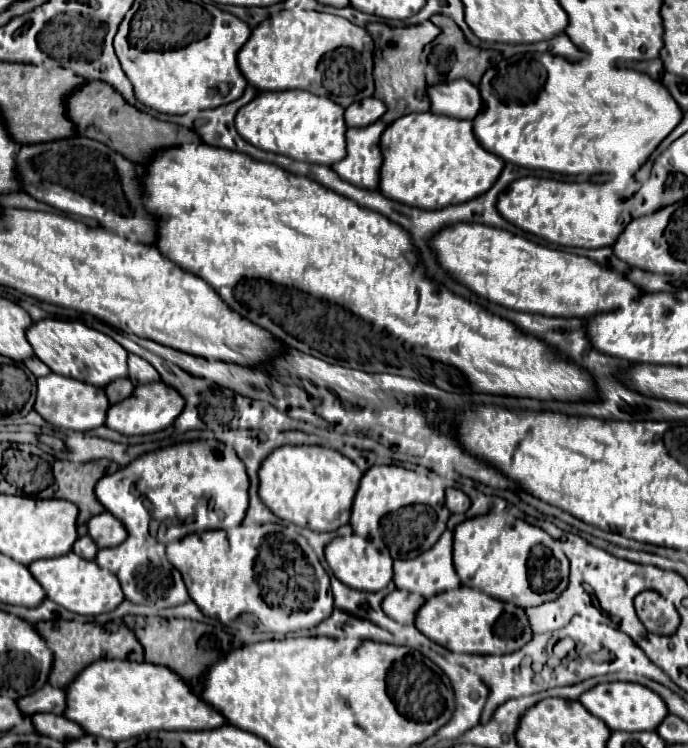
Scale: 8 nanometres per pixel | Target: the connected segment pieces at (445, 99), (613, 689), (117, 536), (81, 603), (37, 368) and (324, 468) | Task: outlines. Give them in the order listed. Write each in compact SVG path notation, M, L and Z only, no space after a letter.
M455 80L451 84L435 84L427 90L431 100L431 112L447 114L453 118L473 120L481 108L481 96L477 86L467 80Z
M607 682L607 684L597 684L583 692L579 696L579 702L599 720L607 724L609 730L623 730L623 732L641 732L641 730L655 730L661 720L667 716L667 706L665 702L651 692L649 688L641 684L631 684L631 682Z
M109 512L97 514L87 522L87 532L99 548L119 546L127 538L125 526Z
M69 552L65 556L57 556L57 558L35 560L29 564L29 572L43 586L49 600L53 600L55 604L59 604L71 612L77 612L77 614L95 616L95 614L111 612L123 602L123 592L121 592L121 586L119 586L119 580L115 578L115 574L99 568L95 562L79 558L73 552Z
M33 356L33 358L27 358L27 360L25 360L25 366L27 366L37 378L39 378L39 376L47 376L47 374L51 372L49 366L45 366L45 364L43 364L39 358L35 358L35 356Z
M281 446L259 468L259 498L281 520L323 532L321 522L325 518L351 516L351 502L361 476L363 472L349 458L331 448Z

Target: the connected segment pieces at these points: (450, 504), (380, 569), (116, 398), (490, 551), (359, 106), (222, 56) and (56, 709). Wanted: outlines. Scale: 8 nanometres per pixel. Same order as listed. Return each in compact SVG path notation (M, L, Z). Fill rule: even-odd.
M447 488L447 490L445 490L445 506L447 506L451 512L467 512L469 506L471 506L471 502L469 502L469 498L467 498L461 490L457 490L457 488Z
M355 534L335 538L325 548L325 558L327 558L327 564L329 564L331 572L335 574L335 578L339 578L339 582L343 582L355 590L379 592L379 590L387 588L387 584L393 578L393 560L387 558L385 554L381 554L375 546L371 546L371 542L367 542Z
M121 378L121 380L111 382L111 384L105 388L105 392L107 392L109 402L111 402L111 404L117 404L117 402L125 400L127 394L133 392L133 384L131 384L127 378Z
M489 512L489 514L483 514L483 516L475 516L475 518L469 518L469 520L465 520L465 522L461 522L457 528L455 528L455 532L453 532L453 564L455 564L455 572L457 572L457 576L461 578L461 586L467 586L467 588L473 588L473 590L481 590L481 592L485 592L485 594L489 594L489 596L493 596L495 600L501 600L501 602L511 602L511 604L515 604L515 606L519 606L519 608L531 608L531 606L541 606L543 602L551 602L551 600L555 600L557 596L559 596L559 590L561 590L561 586L557 588L557 590L551 590L551 592L541 592L541 594L537 594L537 592L533 592L531 590L531 586L529 586L529 580L527 580L527 560L529 560L529 556L531 556L531 550L533 550L533 546L537 546L537 544L549 544L549 554L555 554L557 556L557 560L555 562L567 562L567 558L565 558L565 554L561 552L561 548L559 548L559 544L547 534L547 532L543 532L543 530L539 530L539 528L535 528L535 526L529 526L527 522L523 522L523 520L517 520L517 518L513 518L513 516L507 516L507 514L495 514L495 512Z
M365 98L363 102L355 102L345 110L347 126L369 126L385 114L385 104L377 98Z
M215 4L205 6L213 16L209 34L173 50L141 50L129 42L131 20L137 10L131 10L131 18L127 14L119 24L115 34L115 52L123 72L135 88L135 96L145 106L165 114L187 114L191 110L207 110L229 104L243 94L247 80L237 66L237 52L243 42L247 42L251 28L237 16L219 10Z
M47 684L47 686L43 686L43 690L37 690L35 694L29 694L27 698L19 698L17 706L19 706L19 710L23 710L25 716L33 716L37 712L63 714L63 710L65 710L65 690L51 688Z

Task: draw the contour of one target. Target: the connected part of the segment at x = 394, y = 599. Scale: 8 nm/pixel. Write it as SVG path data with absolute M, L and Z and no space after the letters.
M393 590L381 602L383 612L399 624L413 624L415 612L423 606L425 598L419 594L411 594L405 590Z

